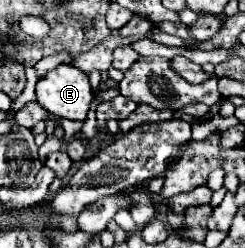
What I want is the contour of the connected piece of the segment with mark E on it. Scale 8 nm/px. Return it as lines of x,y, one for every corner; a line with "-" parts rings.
60,64
36,84
38,104
68,120
84,120
94,98
88,74
72,64

